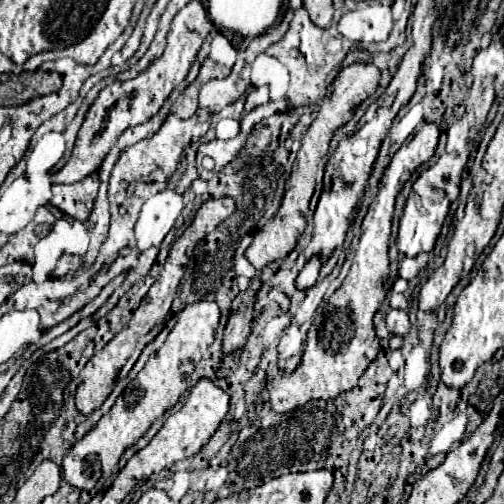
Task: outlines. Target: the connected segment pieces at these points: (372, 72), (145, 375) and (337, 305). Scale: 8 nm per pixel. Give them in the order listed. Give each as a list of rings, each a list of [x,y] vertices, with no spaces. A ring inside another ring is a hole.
[[[356,62],[356,64],[342,68],[340,74],[336,76],[336,80],[330,84],[328,94],[324,96],[324,100],[320,104],[320,112],[318,112],[316,120],[310,124],[308,132],[302,136],[302,148],[298,150],[296,162],[292,166],[292,174],[286,181],[280,210],[276,212],[276,216],[272,220],[268,220],[268,224],[264,224],[262,232],[256,236],[256,240],[244,252],[256,270],[262,270],[264,266],[268,266],[274,260],[286,258],[294,250],[300,234],[304,232],[304,228],[308,224],[306,214],[309,213],[310,201],[315,191],[316,175],[321,170],[325,171],[328,161],[328,144],[330,144],[334,132],[352,118],[354,108],[362,100],[366,100],[370,94],[376,92],[378,80],[380,80],[380,70],[374,64]]]
[[[216,302],[188,304],[176,316],[176,324],[168,334],[166,342],[154,356],[150,356],[144,370],[140,370],[136,380],[132,380],[132,386],[126,386],[126,390],[114,402],[112,410],[104,414],[98,424],[64,456],[62,472],[68,484],[82,490],[92,490],[100,478],[112,474],[124,450],[136,444],[152,426],[152,422],[158,420],[168,408],[172,408],[182,396],[182,392],[188,390],[188,376],[194,372],[208,346],[214,342],[218,322],[220,308]]]
[[[438,124],[422,126],[414,138],[404,144],[388,164],[382,180],[378,196],[372,200],[368,214],[362,222],[362,234],[358,246],[352,254],[352,268],[342,282],[342,286],[326,300],[320,318],[314,318],[308,330],[308,346],[296,370],[292,374],[278,374],[272,380],[270,404],[276,412],[290,412],[308,400],[330,400],[340,392],[352,390],[358,384],[358,378],[370,366],[370,362],[380,352],[380,340],[374,338],[372,318],[378,312],[380,304],[386,298],[384,282],[388,278],[388,242],[390,242],[390,226],[395,212],[398,192],[404,182],[410,180],[412,172],[434,156],[436,144],[440,136]]]

